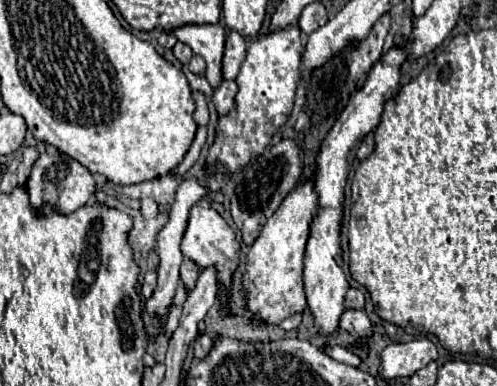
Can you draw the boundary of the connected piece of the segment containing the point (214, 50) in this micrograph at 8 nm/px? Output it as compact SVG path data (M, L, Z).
M203 24L203 26L189 26L177 28L173 32L183 44L189 44L195 54L205 58L207 70L205 78L209 80L211 88L219 88L223 82L223 54L225 54L225 28L221 24Z

